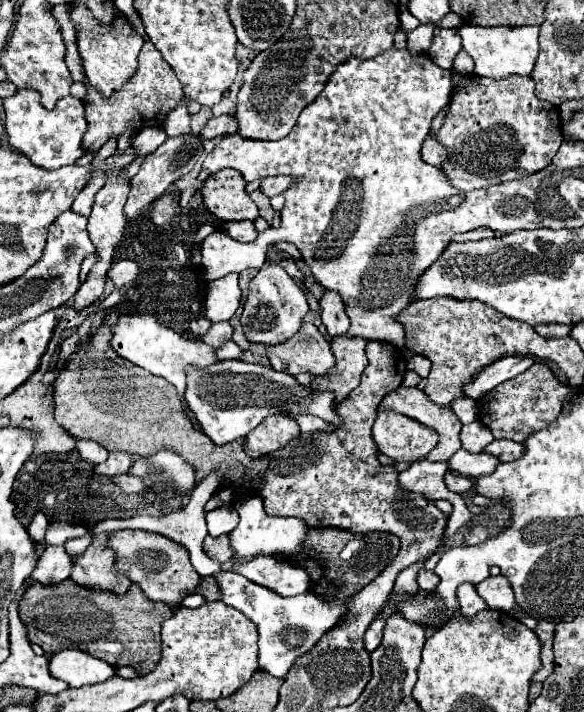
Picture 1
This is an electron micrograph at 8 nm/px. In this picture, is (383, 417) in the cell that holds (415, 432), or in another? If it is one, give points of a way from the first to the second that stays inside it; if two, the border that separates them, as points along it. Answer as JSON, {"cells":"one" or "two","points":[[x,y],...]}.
{"cells":"one","points":[[401,421],[382,421]]}

